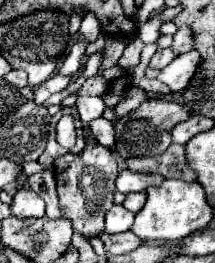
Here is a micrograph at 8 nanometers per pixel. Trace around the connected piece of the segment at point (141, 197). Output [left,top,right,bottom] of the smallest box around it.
[124,192,146,212]

